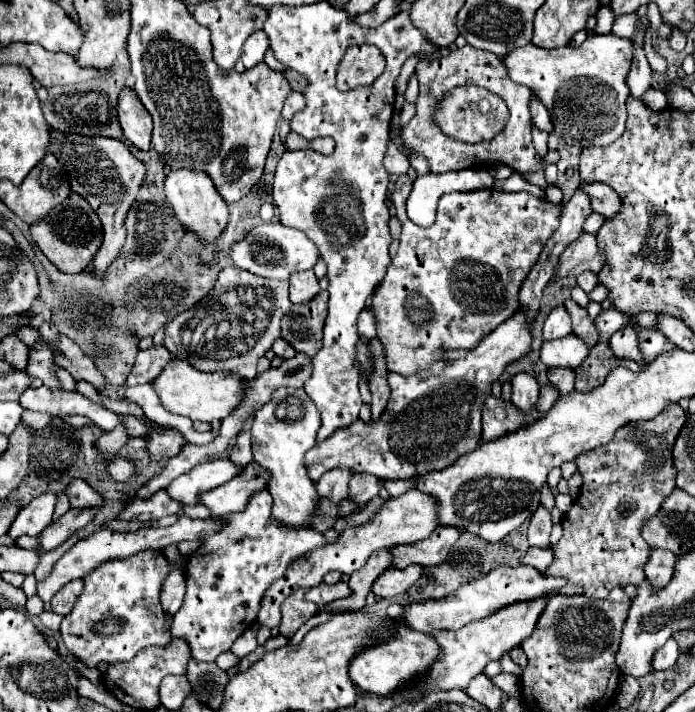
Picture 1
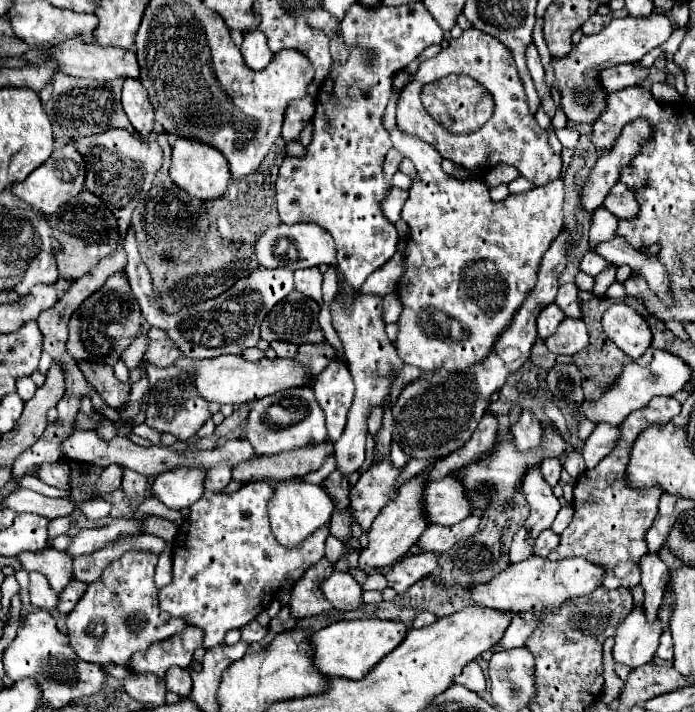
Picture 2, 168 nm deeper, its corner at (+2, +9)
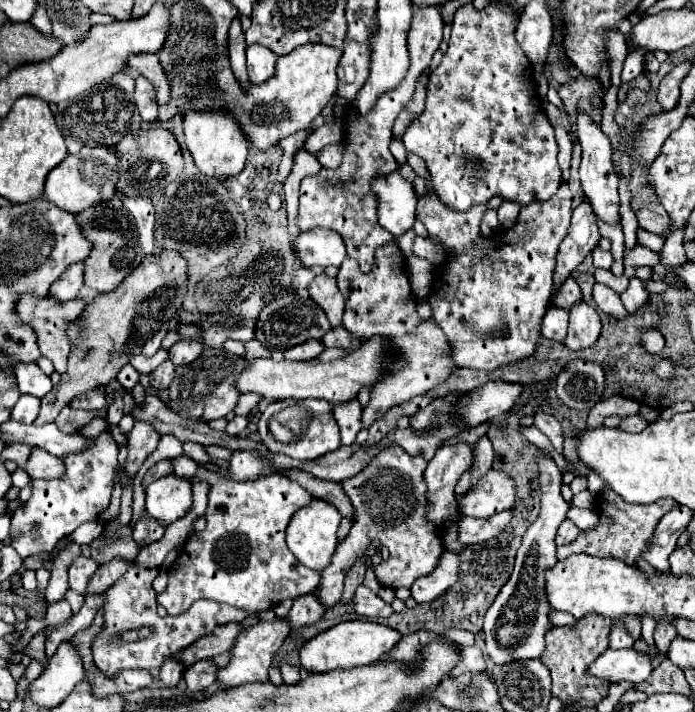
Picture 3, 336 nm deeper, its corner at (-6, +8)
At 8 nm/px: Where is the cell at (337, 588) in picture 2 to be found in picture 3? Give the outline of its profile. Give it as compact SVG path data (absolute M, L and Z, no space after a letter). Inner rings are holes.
M361 585L355 593L355 613L369 619L387 619L393 615L393 607L385 603L381 597L377 597L371 589Z

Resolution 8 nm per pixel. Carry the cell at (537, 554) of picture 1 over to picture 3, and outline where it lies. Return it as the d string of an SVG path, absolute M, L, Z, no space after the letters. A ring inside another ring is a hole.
M565 519L565 521L561 523L561 527L559 527L559 531L557 531L557 539L555 539L555 541L557 541L557 545L567 545L567 543L575 541L579 533L581 533L581 529L579 529L573 521Z

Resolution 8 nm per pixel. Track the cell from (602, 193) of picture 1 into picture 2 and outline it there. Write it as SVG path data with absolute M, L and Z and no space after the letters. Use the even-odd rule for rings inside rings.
M621 182L609 190L609 194L603 200L603 206L617 218L633 218L639 210L633 192L629 192L629 188L625 188L625 184Z

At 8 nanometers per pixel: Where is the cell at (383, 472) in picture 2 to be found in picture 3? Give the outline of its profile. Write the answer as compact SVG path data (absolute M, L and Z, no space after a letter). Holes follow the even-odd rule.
M387 449L385 453L373 457L373 461L361 473L341 483L345 495L351 499L355 513L349 535L339 543L337 553L333 555L333 563L321 573L321 585L317 589L317 595L325 607L333 607L339 603L345 575L357 559L363 559L365 565L371 563L371 559L367 557L367 549L375 539L389 549L389 559L373 565L373 573L383 587L409 589L415 579L429 575L437 567L437 561L441 559L445 547L441 541L439 525L425 517L425 467L427 461L423 457L411 457L403 449Z

